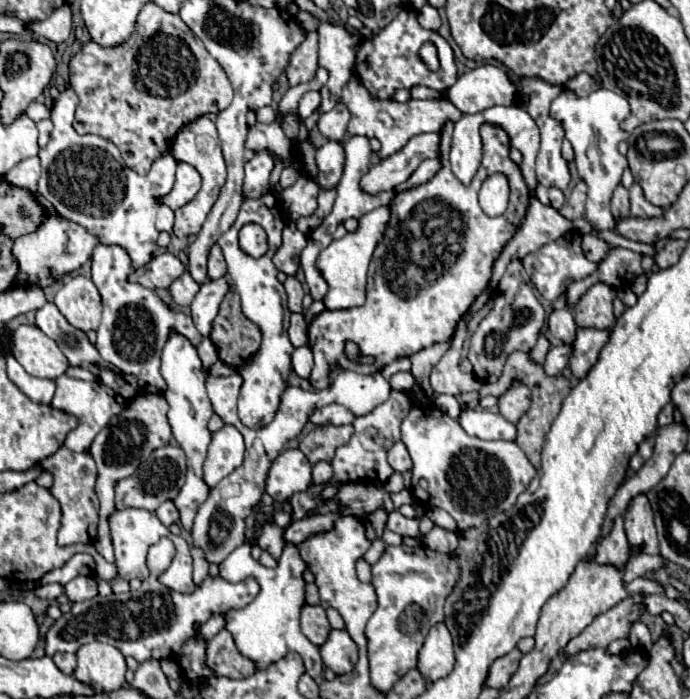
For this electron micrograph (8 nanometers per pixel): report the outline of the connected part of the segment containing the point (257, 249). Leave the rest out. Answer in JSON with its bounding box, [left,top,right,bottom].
[240,224,268,258]

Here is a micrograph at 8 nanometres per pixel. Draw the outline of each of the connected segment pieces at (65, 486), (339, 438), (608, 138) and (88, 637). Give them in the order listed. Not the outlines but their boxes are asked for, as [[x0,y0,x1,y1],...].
[[40,446,98,546],[300,424,354,464],[550,90,630,230],[44,576,260,662]]

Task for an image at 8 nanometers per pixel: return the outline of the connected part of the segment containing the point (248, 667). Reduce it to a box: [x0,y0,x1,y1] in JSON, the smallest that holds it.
[204,630,256,680]

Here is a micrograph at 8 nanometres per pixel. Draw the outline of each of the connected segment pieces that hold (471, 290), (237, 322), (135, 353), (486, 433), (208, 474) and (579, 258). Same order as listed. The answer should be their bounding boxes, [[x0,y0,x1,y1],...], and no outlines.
[[308,122,530,390],[210,290,260,368],[92,246,202,394],[460,410,516,440],[204,424,244,488],[522,234,598,302]]

